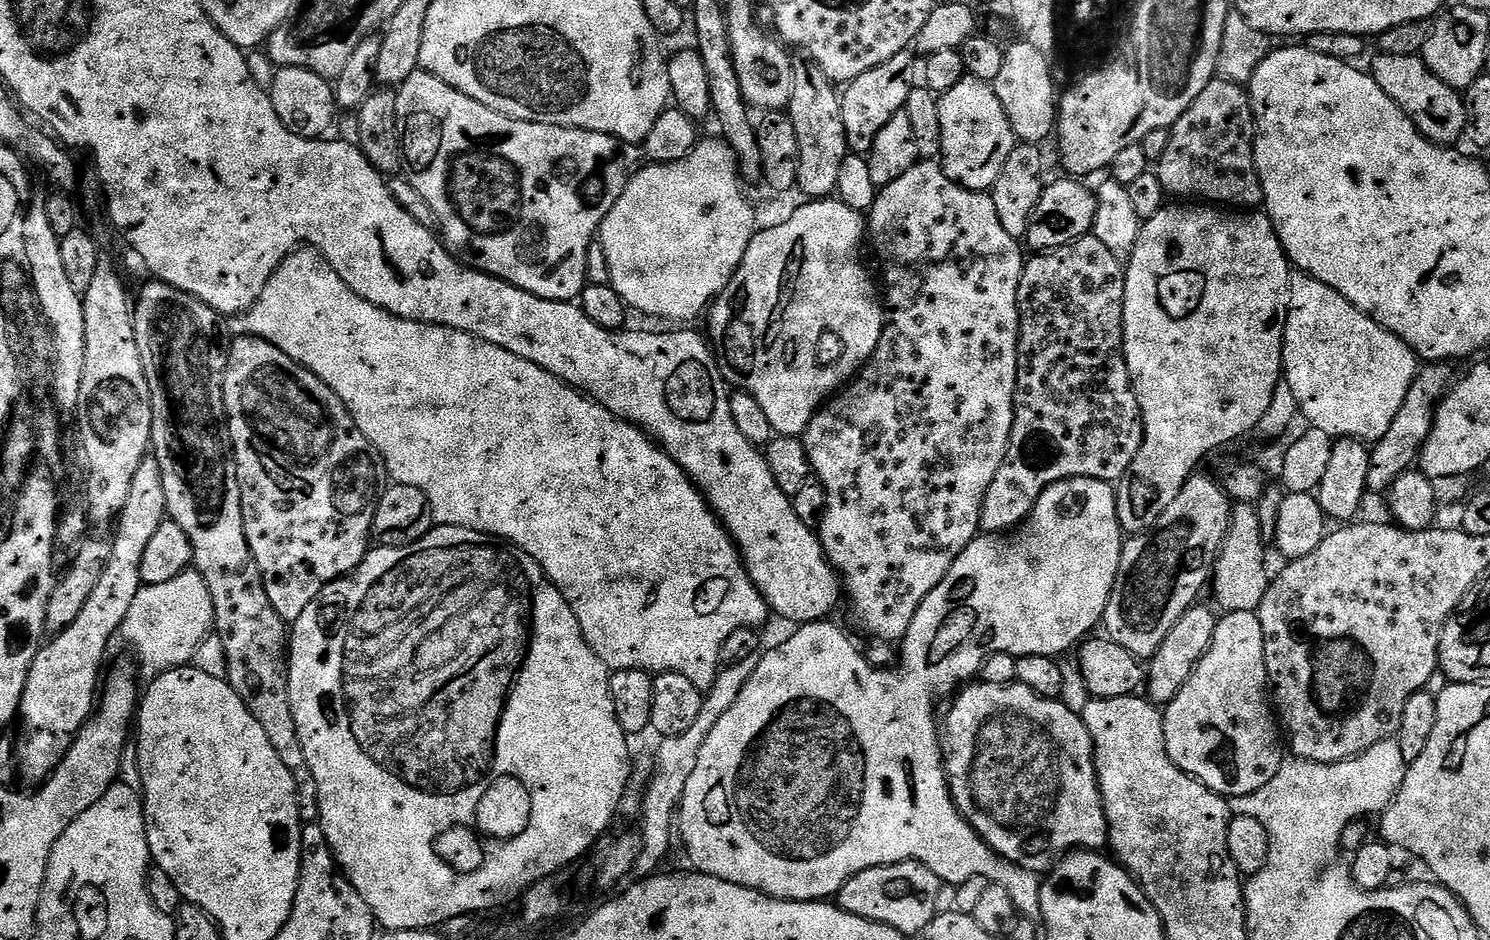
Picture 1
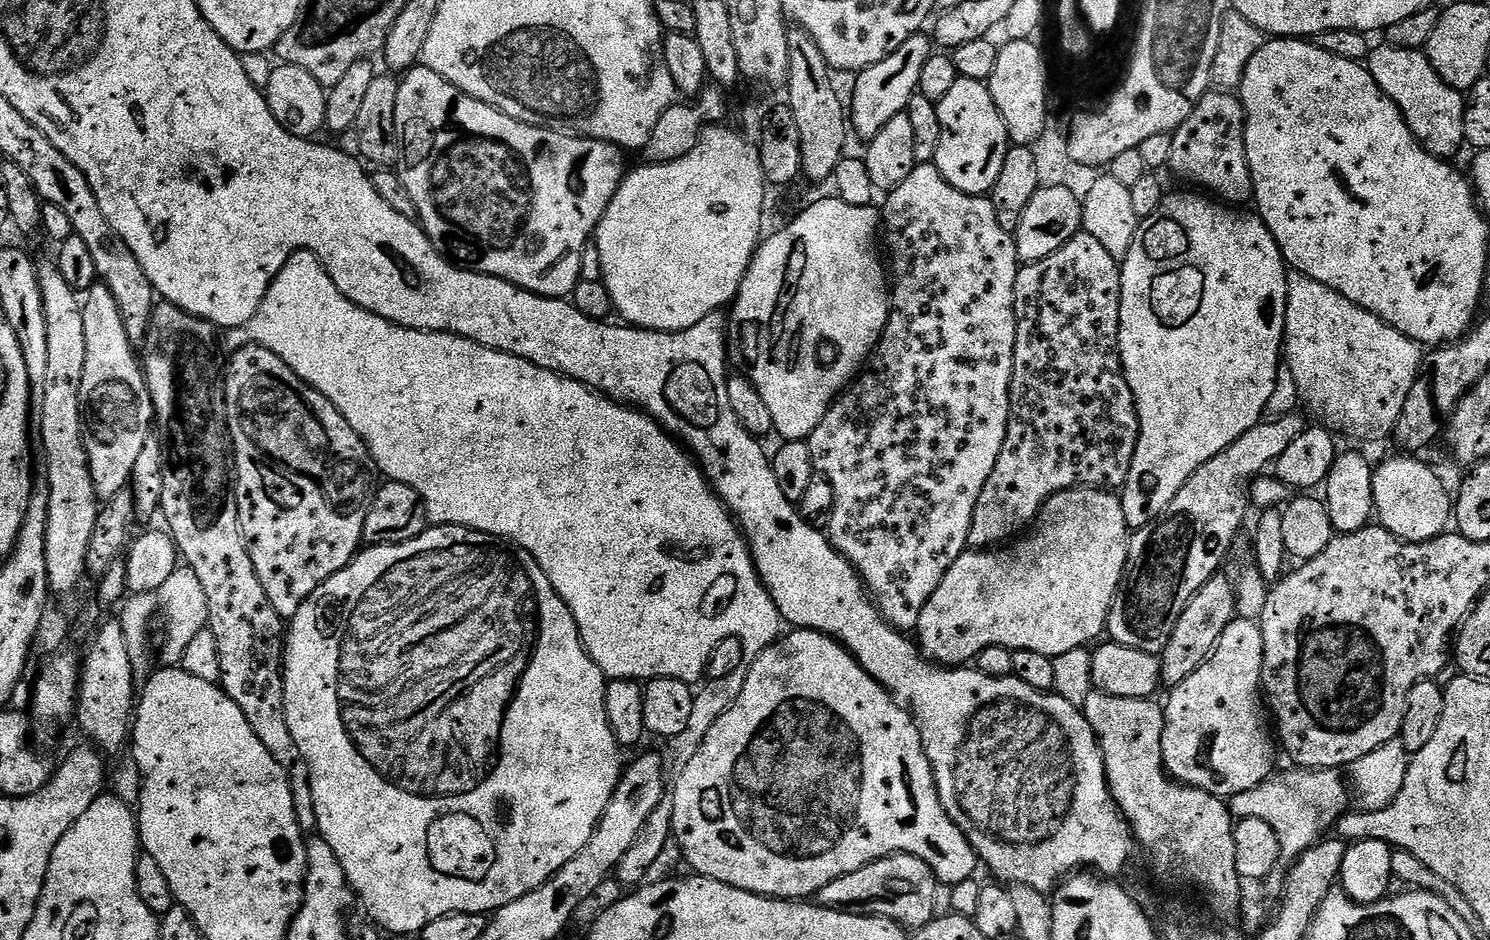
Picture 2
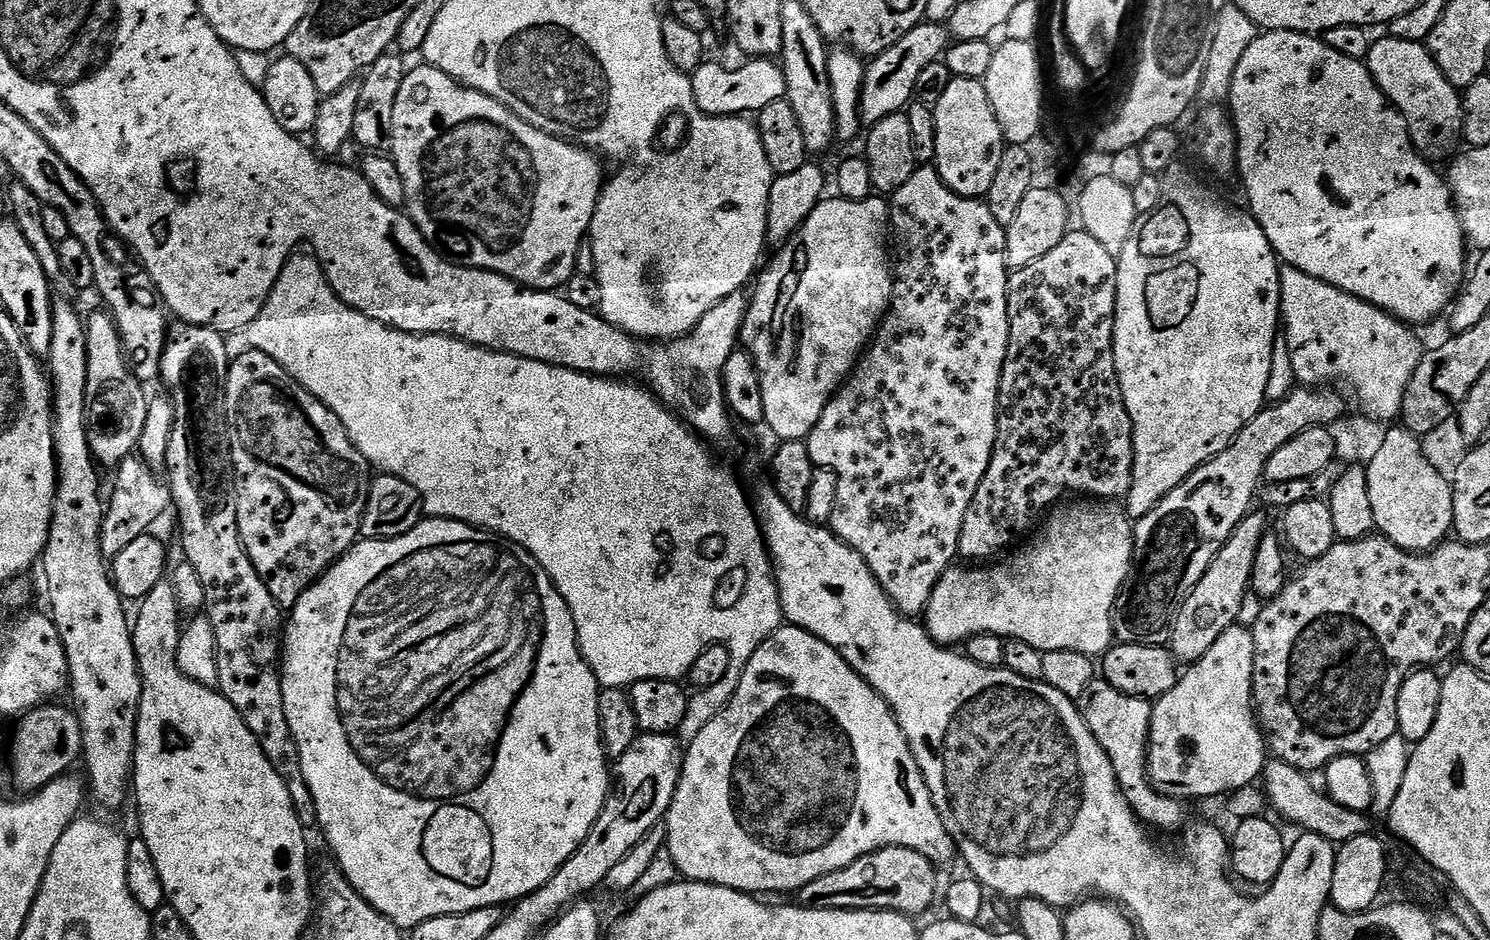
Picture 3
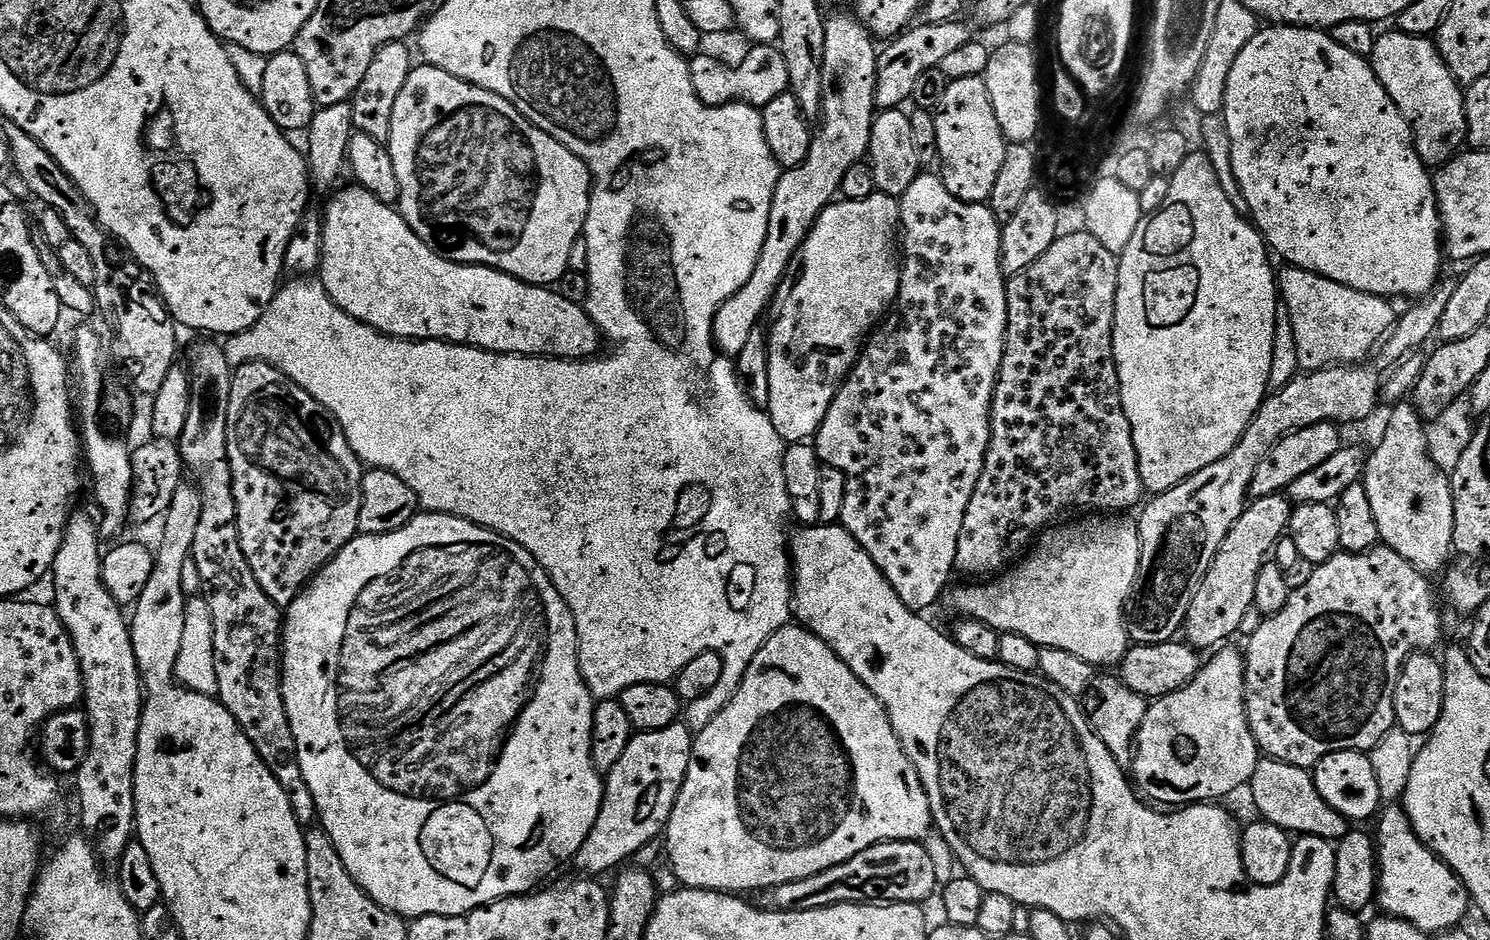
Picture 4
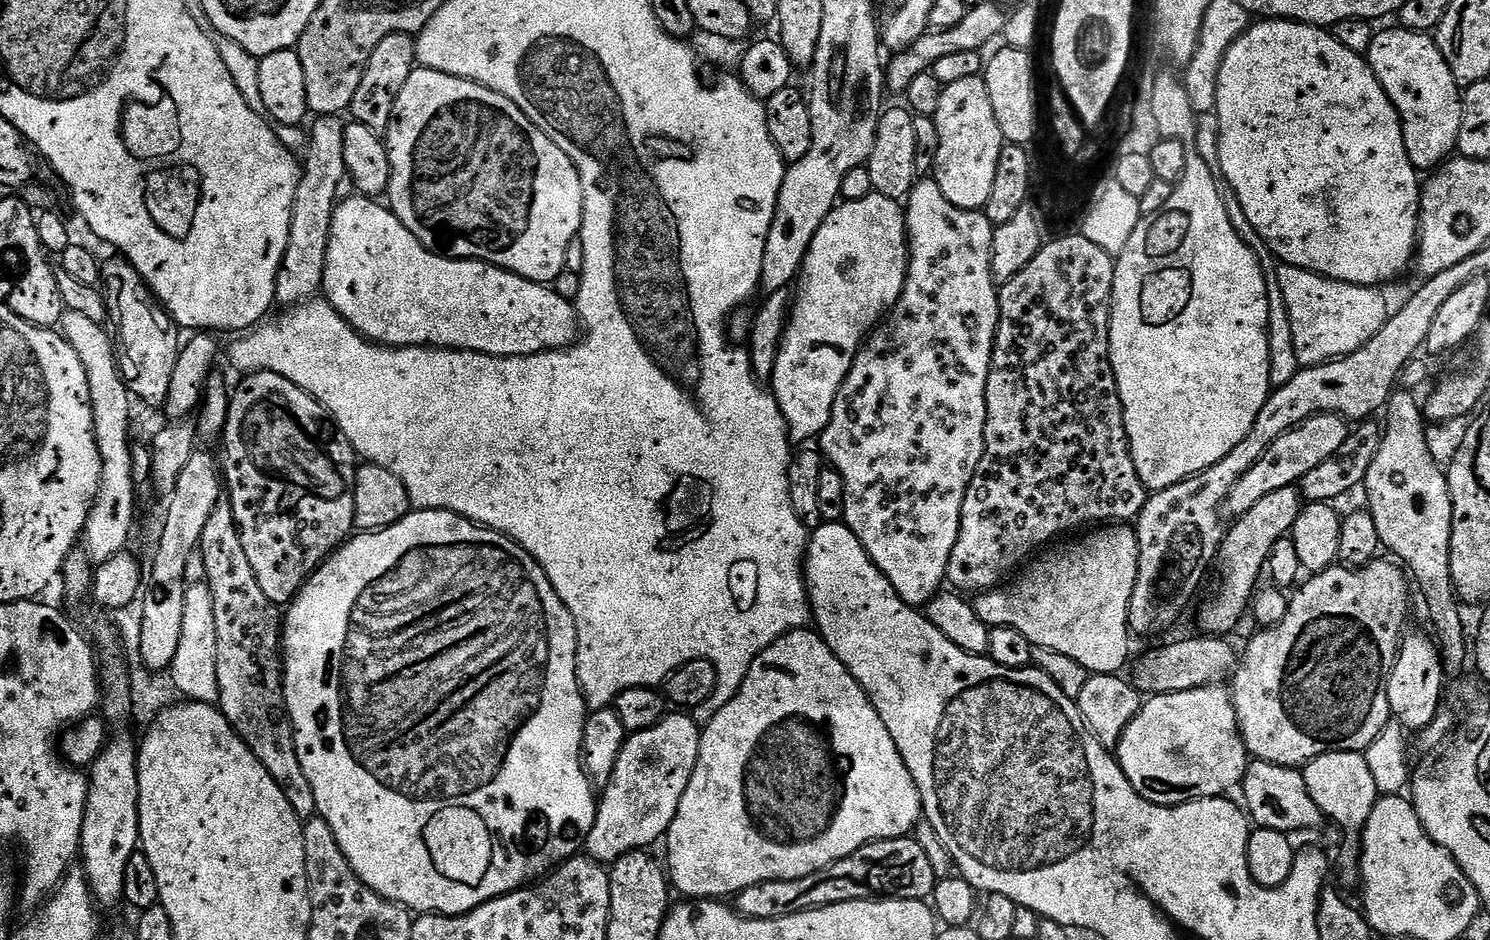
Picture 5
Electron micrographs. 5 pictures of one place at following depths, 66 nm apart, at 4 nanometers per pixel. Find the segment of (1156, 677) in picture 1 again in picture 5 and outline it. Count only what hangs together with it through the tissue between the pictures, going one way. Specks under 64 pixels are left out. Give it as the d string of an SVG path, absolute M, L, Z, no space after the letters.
M1293 486L1274 490L1274 494L1266 494L1266 498L1246 510L1246 514L1231 521L1232 529L1229 527L1224 533L1224 539L1220 541L1218 560L1224 563L1220 568L1220 585L1200 608L1201 633L1217 638L1235 633L1238 622L1249 611L1250 601L1261 583L1260 572L1262 576L1274 542L1285 539L1291 533L1294 522L1298 522L1301 507L1302 493L1299 487Z

